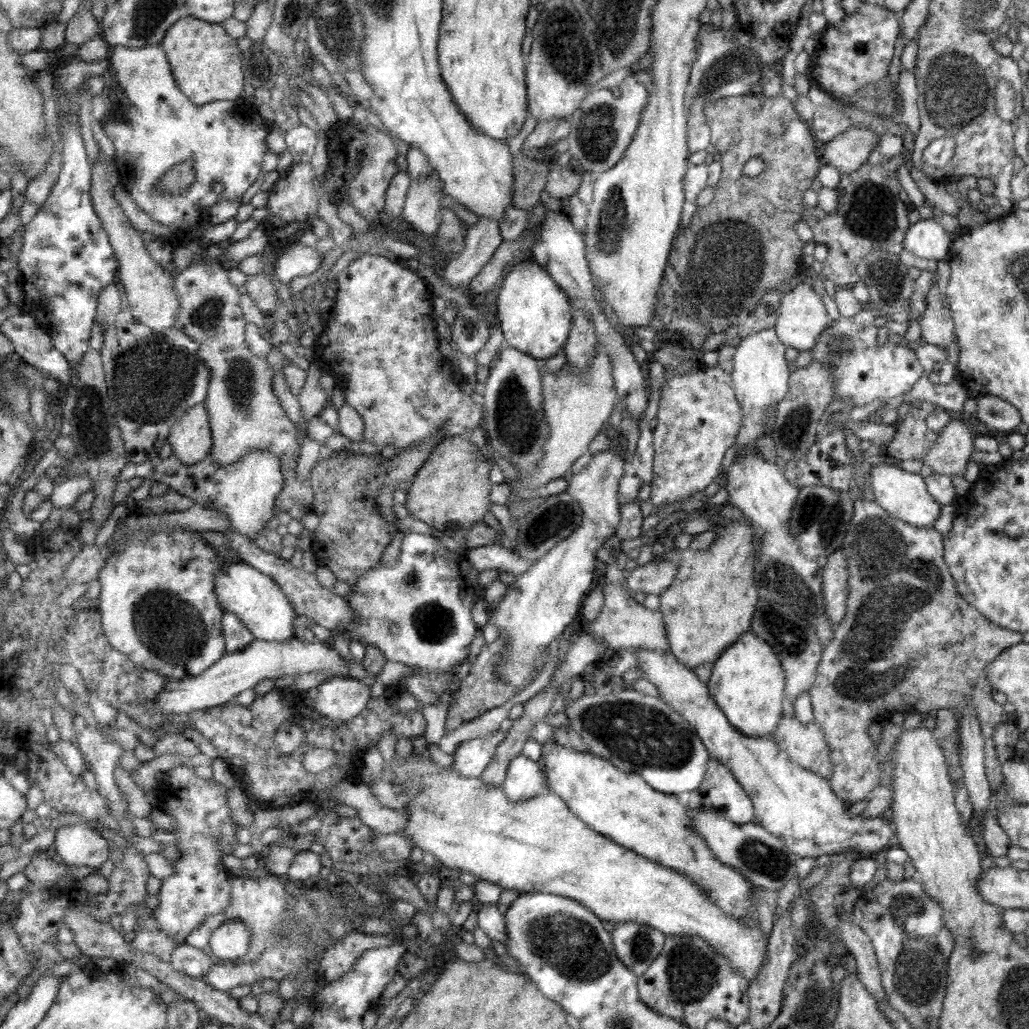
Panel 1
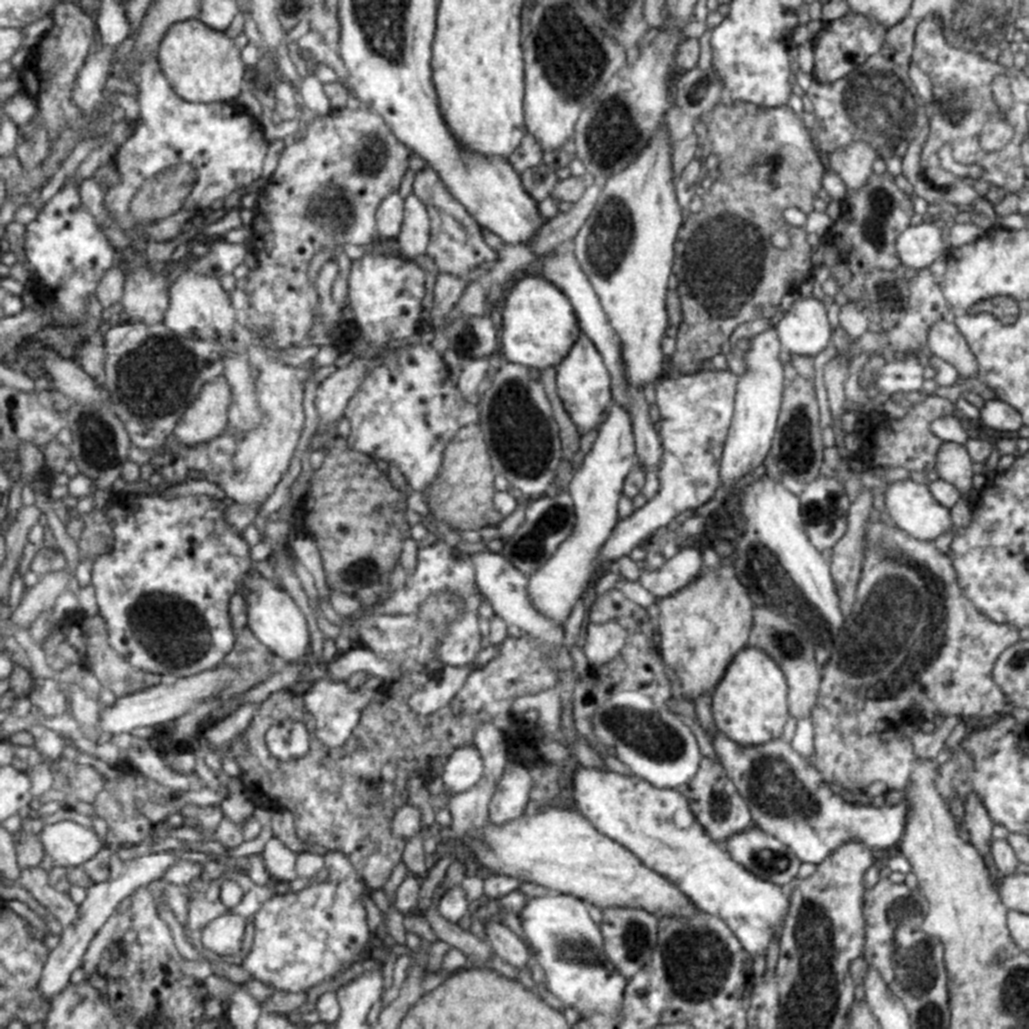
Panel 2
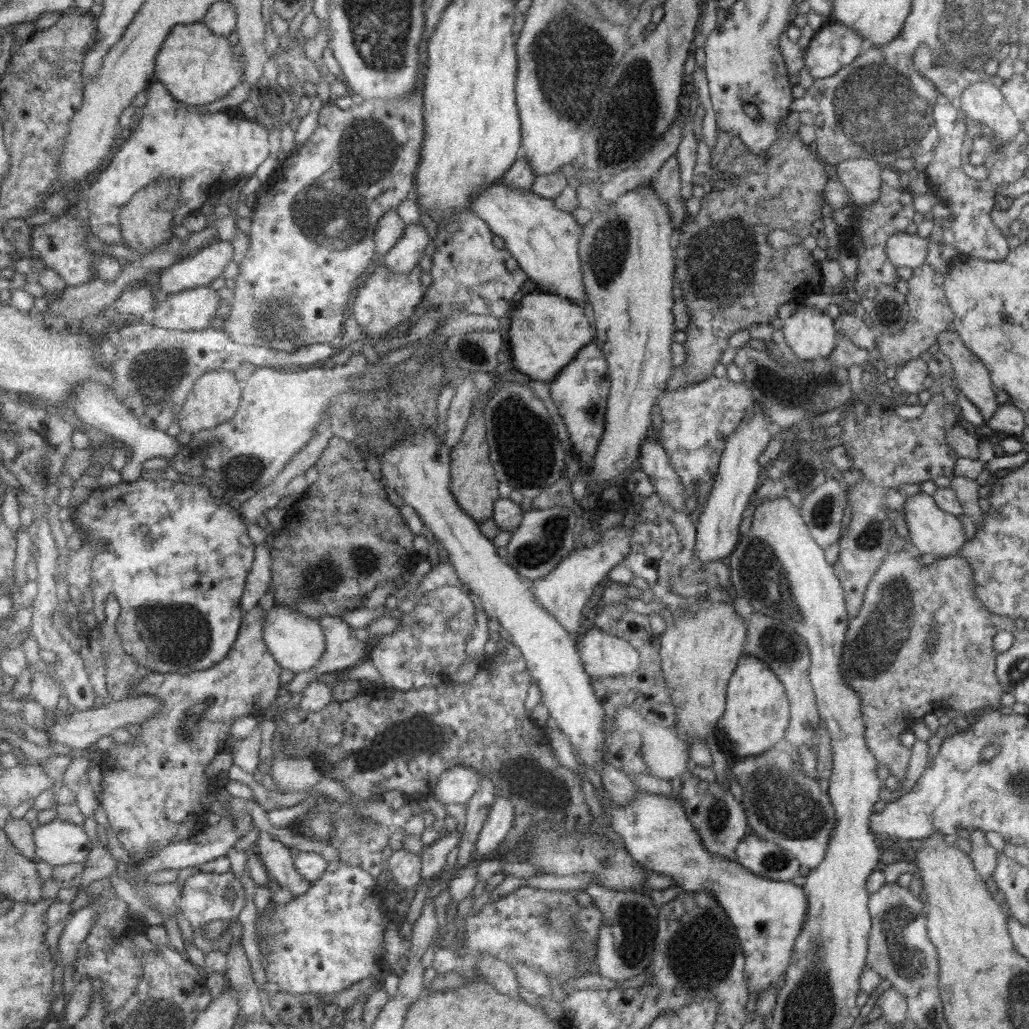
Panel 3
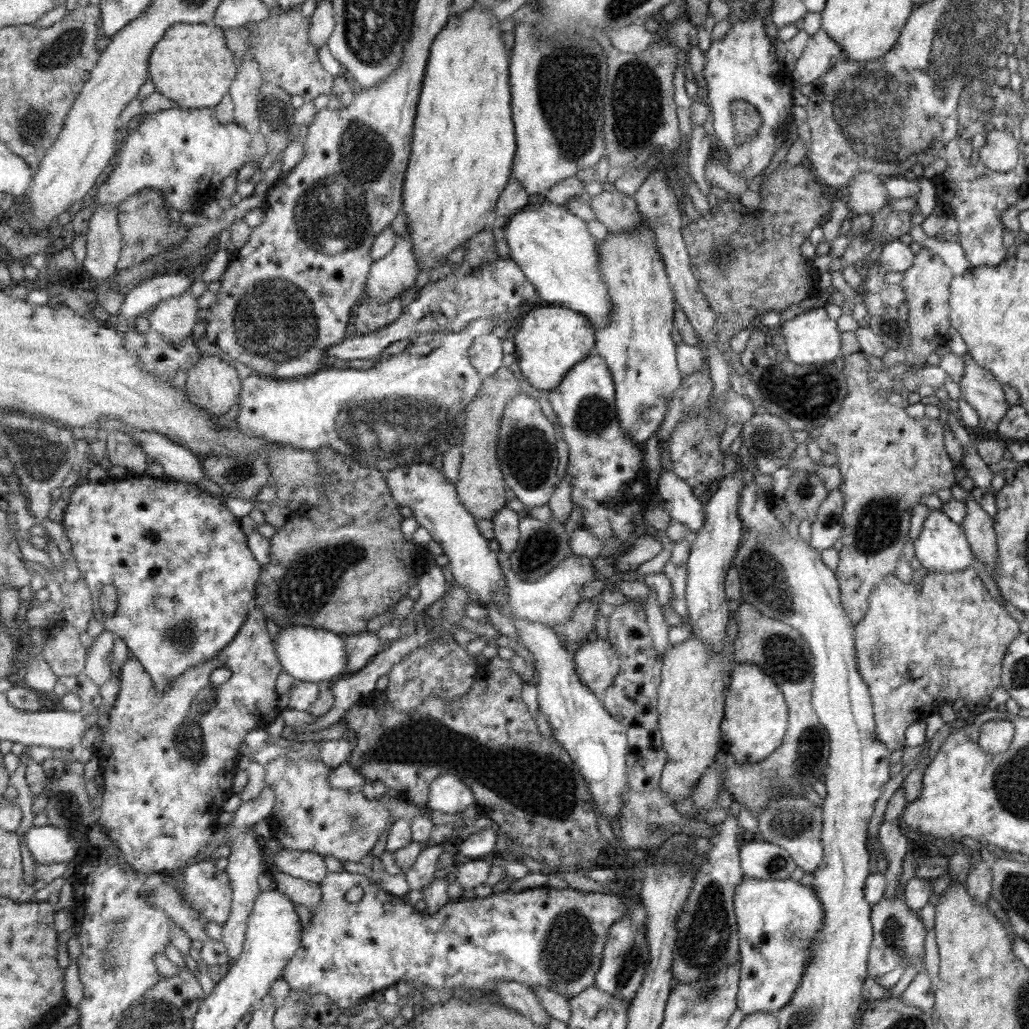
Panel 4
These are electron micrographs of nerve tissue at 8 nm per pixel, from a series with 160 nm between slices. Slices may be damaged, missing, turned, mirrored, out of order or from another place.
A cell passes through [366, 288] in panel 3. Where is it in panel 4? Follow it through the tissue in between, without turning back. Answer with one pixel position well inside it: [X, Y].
[371, 317]

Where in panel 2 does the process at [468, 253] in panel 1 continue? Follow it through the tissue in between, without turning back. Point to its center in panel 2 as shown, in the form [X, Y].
[449, 290]

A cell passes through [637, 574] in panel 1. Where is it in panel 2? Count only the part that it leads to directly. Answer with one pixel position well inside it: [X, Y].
[684, 567]

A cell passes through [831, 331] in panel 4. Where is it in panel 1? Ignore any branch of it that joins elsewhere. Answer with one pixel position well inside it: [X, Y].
[801, 320]

